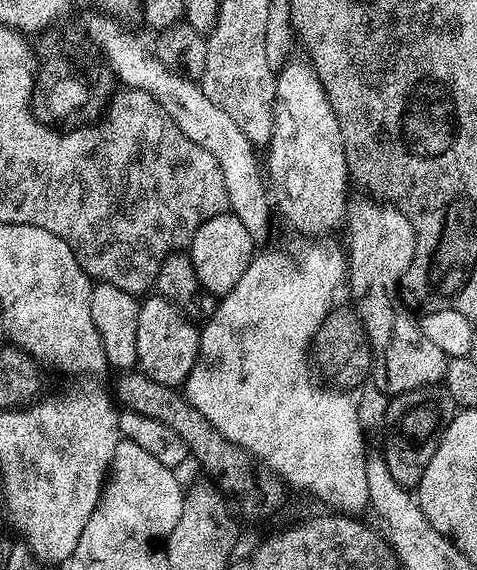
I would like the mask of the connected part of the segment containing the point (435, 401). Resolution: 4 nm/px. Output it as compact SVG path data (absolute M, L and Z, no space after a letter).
M441 383L402 392L389 403L386 408L386 433L382 436L380 454L386 459L392 478L396 478L402 488L414 490L420 478L424 478L424 470L428 470L428 462L432 462L436 446L440 446L442 432L453 422L459 411L458 403Z

